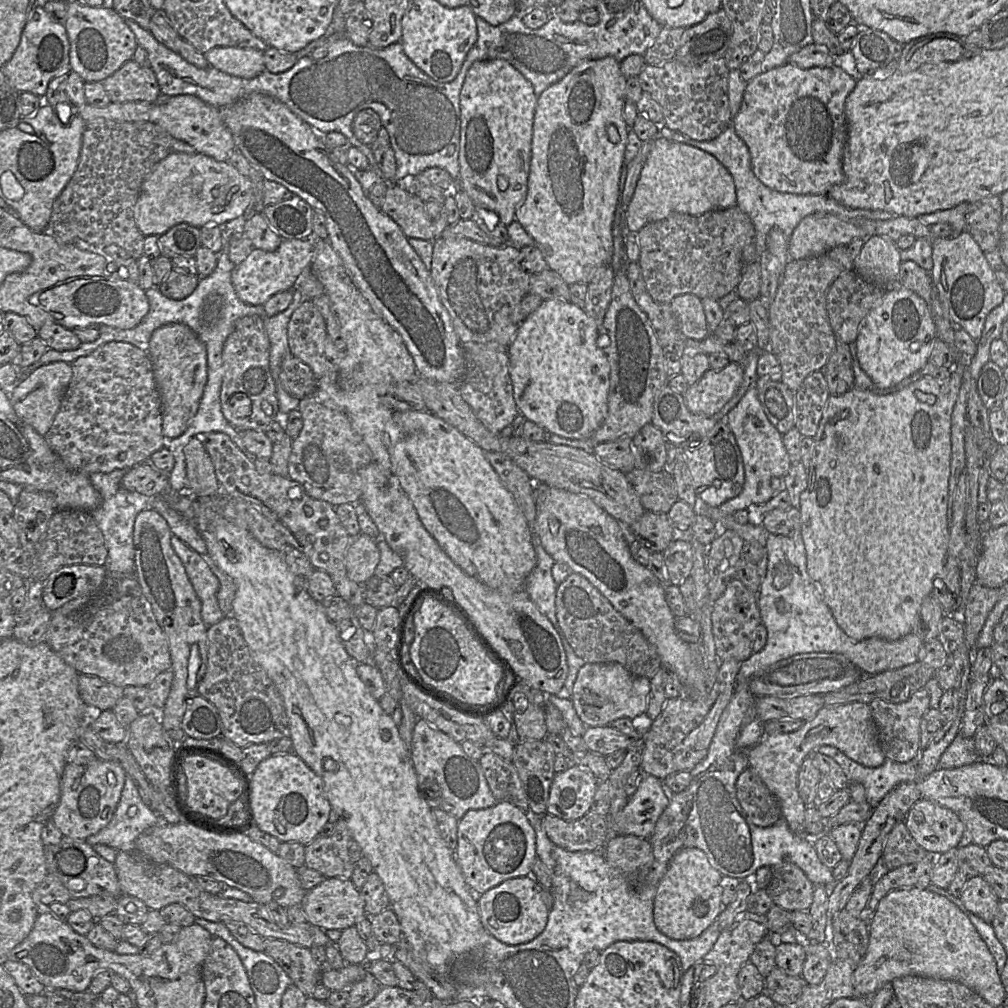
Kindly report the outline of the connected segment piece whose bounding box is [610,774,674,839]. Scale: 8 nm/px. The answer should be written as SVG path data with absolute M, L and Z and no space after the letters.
M643 774L641 784L629 798L625 808L610 820L610 839L619 835L650 839L672 795L674 793L665 786L663 780Z

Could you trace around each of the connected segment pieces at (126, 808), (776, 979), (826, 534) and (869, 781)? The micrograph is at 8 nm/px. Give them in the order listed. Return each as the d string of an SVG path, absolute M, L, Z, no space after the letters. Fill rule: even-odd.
M127 775L120 801L109 824L86 841L116 850L132 850L136 839L155 827L161 819L147 806L135 781Z
M776 966L765 977L764 992L776 1005L787 1005L797 1000L806 985L801 975L789 976Z
M955 363L953 368L950 369L950 377L945 380L937 380L931 377L922 376L917 381L911 383L910 385L904 387L900 391L891 393L888 395L877 395L868 390L859 389L858 387L853 387L851 390L845 392L842 395L835 396L830 395L827 403L825 405L818 429L816 434L812 437L812 451L810 457L809 468L806 470L807 473L807 487L800 494L800 522L801 528L800 533L803 538L805 552L806 552L806 561L807 561L807 573L812 579L812 581L819 587L822 598L825 604L829 607L836 623L838 626L851 638L856 640L865 640L873 637L882 638L888 641L898 640L905 635L911 633L916 625L916 618L920 610L923 599L932 594L934 580L942 573L945 565L945 560L948 555L948 541L949 541L949 532L947 524L947 507L948 507L948 480L950 475L950 459L951 459L951 417L953 408L955 406L961 383L963 381L965 363ZM916 391L922 391L924 393L933 394L936 397L936 400L933 404L929 405L928 403L921 402L916 397Z
M822 745L817 751L833 758L840 765L847 777L848 785L852 782L863 785L866 801L873 809L897 785L917 780L917 758L906 763L886 759L881 766L872 768L851 760L830 745Z

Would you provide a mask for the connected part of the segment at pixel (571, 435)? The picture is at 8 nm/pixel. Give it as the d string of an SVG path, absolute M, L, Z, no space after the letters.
M557 299L542 304L519 326L508 348L509 375L518 411L551 434L568 439L586 439L602 424L607 413L610 367L598 345L598 325L584 309Z

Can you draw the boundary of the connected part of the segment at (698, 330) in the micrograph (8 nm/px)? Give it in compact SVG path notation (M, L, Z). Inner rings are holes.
M691 293L681 294L669 305L682 337L702 340L710 334L699 297Z

